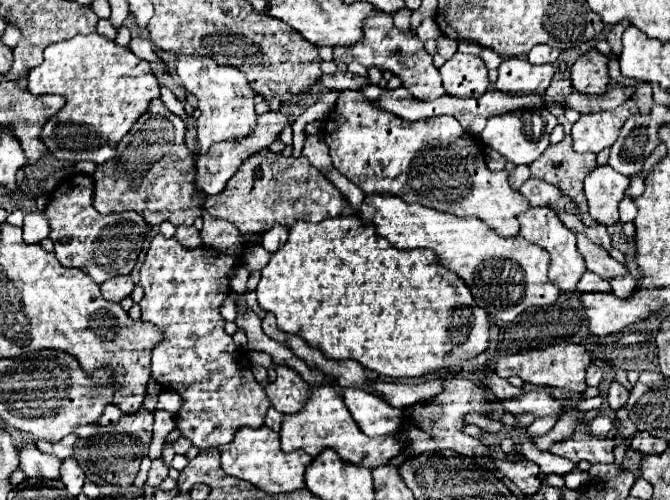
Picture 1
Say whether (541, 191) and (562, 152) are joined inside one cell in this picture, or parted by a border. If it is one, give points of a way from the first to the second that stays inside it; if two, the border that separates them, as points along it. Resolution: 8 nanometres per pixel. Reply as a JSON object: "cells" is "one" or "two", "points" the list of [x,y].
{"cells":"two","points":[[531,177],[556,186],[565,197],[570,197],[571,201],[575,203],[575,207],[578,208],[578,216]]}

